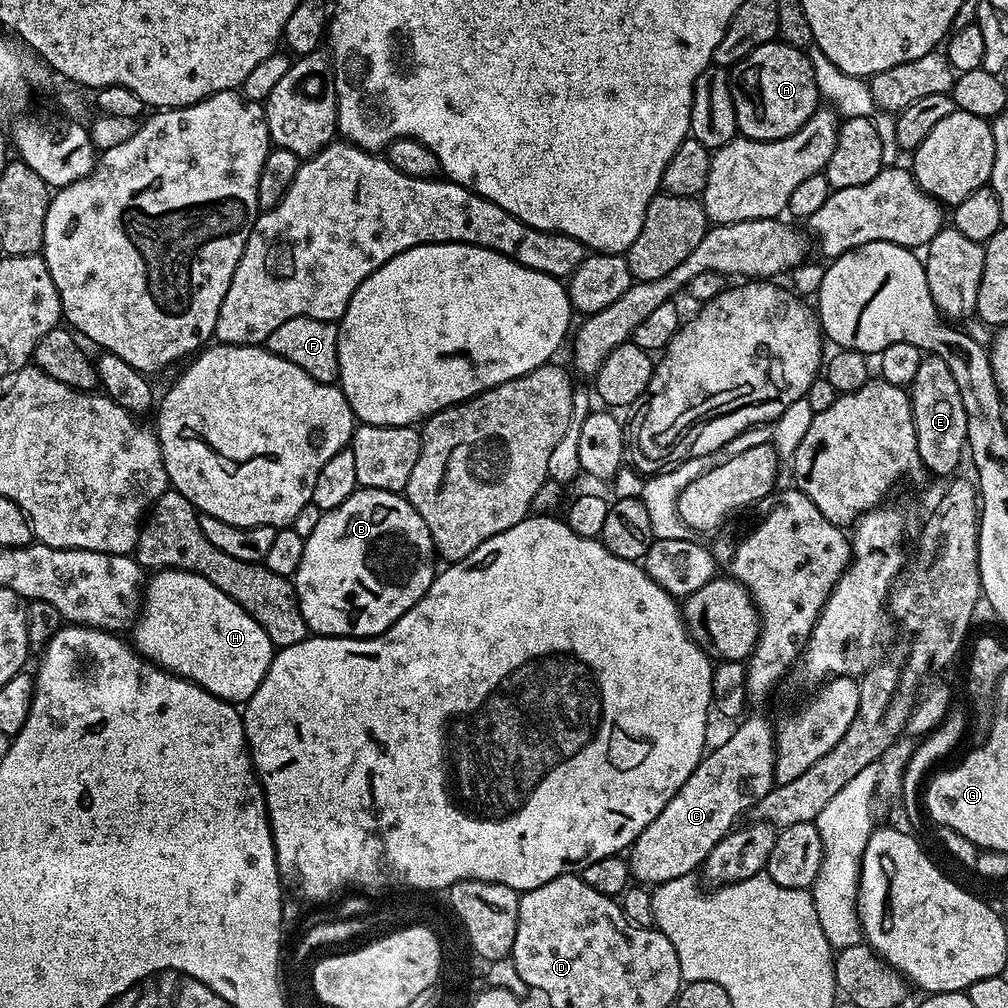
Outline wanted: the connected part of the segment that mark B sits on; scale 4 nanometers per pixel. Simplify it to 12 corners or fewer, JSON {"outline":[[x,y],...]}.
{"outline":[[357,487],[307,529],[309,633],[382,635],[431,586],[401,493]]}

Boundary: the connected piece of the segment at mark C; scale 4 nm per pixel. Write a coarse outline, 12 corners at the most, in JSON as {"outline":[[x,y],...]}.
{"outline":[[741,719],[638,834],[630,872],[693,875],[774,785],[772,728]]}

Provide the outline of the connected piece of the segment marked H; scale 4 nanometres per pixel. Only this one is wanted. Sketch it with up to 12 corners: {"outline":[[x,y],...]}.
{"outline":[[198,574],[142,588],[136,651],[226,702],[274,655],[266,630]]}

